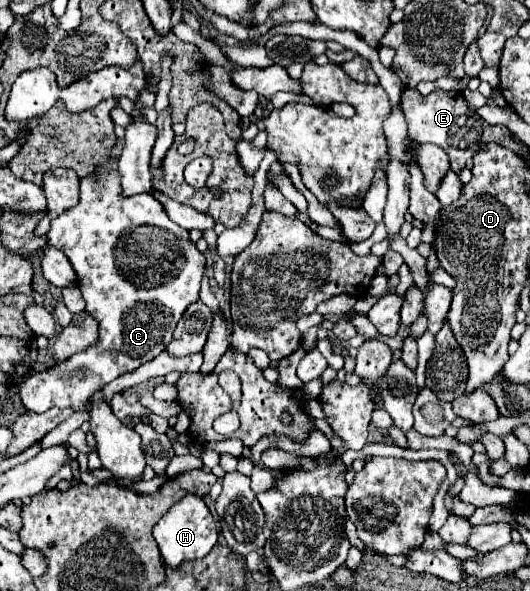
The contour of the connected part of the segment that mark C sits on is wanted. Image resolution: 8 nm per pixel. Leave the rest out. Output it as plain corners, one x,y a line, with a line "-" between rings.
105,170
81,178
81,200
71,210
59,214
47,232
47,244
59,248
71,262
77,274
77,288
85,300
85,312
99,322
99,340
85,352
73,354
61,364
43,372
31,372
31,378
19,382
23,406
29,412
41,414
49,408
71,408
87,412
87,404
95,392
125,372
137,370
141,364
159,356
173,338
173,330
183,316
183,310
199,298
201,274
205,256
189,240
189,232
171,222
163,206
151,194
123,196
119,194
119,172

